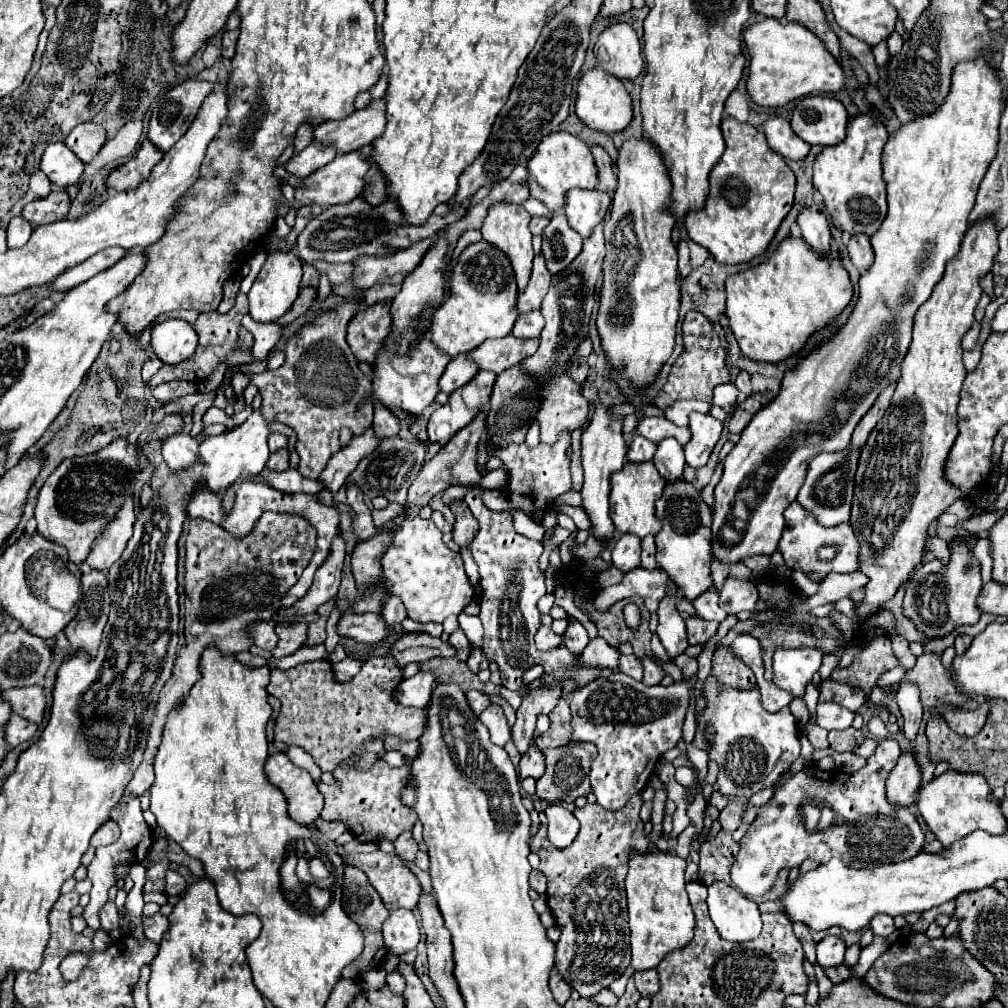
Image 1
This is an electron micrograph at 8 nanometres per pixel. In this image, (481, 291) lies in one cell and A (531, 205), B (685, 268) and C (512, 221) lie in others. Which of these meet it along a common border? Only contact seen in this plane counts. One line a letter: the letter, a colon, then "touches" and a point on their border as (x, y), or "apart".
A: apart
B: apart
C: touches (508, 259)

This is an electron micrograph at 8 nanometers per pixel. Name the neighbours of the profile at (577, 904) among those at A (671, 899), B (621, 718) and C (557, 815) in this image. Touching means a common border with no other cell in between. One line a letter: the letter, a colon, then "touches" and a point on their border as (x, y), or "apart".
A: touches (627, 903)
B: touches (617, 809)
C: touches (546, 830)

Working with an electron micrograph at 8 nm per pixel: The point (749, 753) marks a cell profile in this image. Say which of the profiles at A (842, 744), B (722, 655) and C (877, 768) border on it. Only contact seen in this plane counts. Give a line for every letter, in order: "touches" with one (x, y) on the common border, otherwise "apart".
A: apart
B: touches (730, 687)
C: touches (779, 778)

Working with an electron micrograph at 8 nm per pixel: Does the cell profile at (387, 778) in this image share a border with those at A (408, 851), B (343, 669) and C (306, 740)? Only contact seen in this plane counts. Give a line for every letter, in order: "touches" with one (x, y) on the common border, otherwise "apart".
A: touches (402, 833)
B: apart
C: touches (355, 763)

